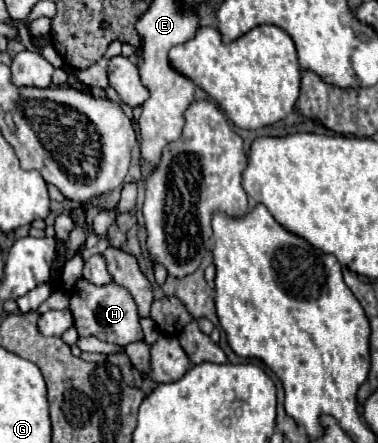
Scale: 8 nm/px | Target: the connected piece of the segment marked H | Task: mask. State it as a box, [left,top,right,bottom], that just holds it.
[70,278,144,346]

